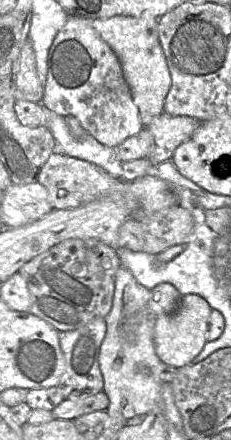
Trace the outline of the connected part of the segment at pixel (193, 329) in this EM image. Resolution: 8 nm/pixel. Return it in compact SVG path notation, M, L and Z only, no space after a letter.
M186 294L180 299L177 310L171 314L159 315L154 325L154 344L157 356L165 364L181 368L190 364L207 342L211 306L198 294Z

